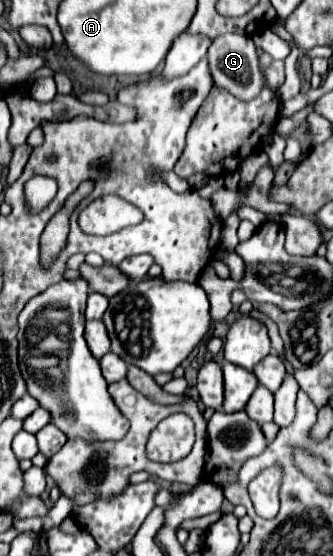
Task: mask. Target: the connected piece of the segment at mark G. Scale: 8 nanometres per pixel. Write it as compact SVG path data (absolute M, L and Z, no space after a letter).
M224 34L212 40L208 48L208 66L216 86L232 92L240 100L254 98L262 88L262 74L258 68L258 54L252 38L242 34Z

